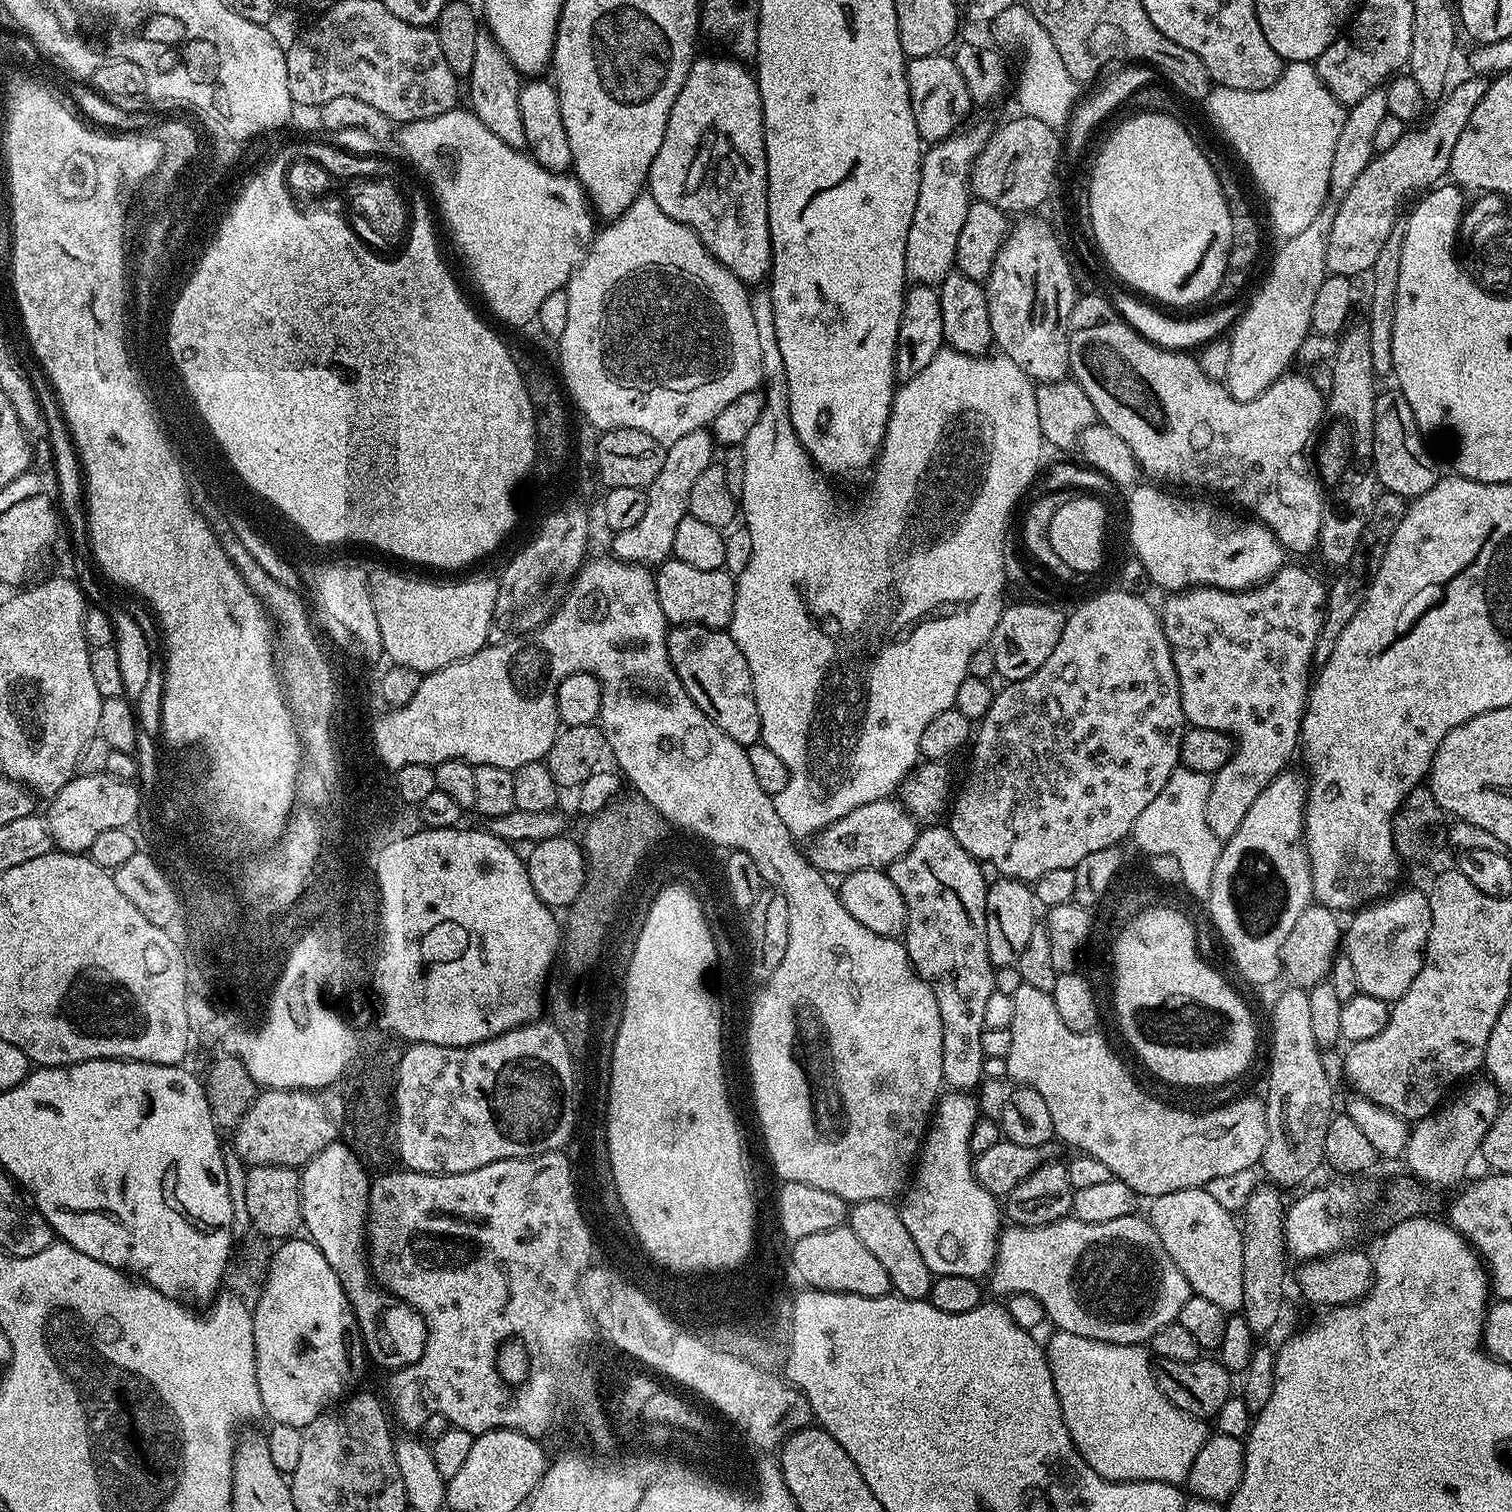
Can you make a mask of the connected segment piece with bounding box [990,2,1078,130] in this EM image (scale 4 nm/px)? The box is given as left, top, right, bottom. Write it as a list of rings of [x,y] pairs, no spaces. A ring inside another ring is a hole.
[[[1017,2],[992,20],[990,31],[1004,44],[1016,44],[1019,40],[1024,43],[1024,66],[1020,74],[1020,89],[1016,92],[1019,111],[1030,118],[1038,118],[1038,122],[1046,122],[1046,126],[1063,129],[1078,101],[1078,85],[1074,78],[1070,78],[1066,66],[1062,66],[1062,57],[1050,34],[1046,34],[1046,26],[1038,22],[1036,12]]]

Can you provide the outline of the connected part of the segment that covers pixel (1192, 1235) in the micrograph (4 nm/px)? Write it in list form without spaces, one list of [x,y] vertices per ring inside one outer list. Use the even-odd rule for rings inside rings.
[[[1207,1187],[1153,1196],[1149,1204],[1152,1205],[1146,1211],[1146,1219],[1154,1226],[1162,1246],[1166,1246],[1166,1254],[1174,1258],[1174,1266],[1182,1270],[1193,1293],[1222,1306],[1226,1313],[1239,1313],[1244,1306],[1244,1234],[1237,1217],[1210,1198]]]

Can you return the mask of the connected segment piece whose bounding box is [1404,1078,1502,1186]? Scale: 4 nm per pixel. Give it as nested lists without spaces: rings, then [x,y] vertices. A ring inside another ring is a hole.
[[[1481,1078],[1449,1102],[1418,1120],[1409,1131],[1404,1155],[1407,1171],[1428,1186],[1450,1186],[1463,1176],[1466,1164],[1479,1153],[1482,1141],[1500,1112],[1502,1096],[1495,1084]]]

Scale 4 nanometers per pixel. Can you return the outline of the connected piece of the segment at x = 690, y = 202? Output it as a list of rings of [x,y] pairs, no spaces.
[[[704,56],[693,59],[692,68],[688,71],[686,82],[674,98],[674,110],[670,110],[670,122],[666,126],[666,134],[662,138],[662,146],[658,146],[658,154],[648,171],[647,191],[662,206],[662,214],[670,214],[674,222],[682,222],[708,247],[708,252],[730,274],[734,274],[746,286],[753,286],[760,279],[767,277],[772,270],[772,243],[770,242],[770,230],[768,229],[768,159],[766,158],[766,142],[764,141],[764,111],[762,110],[762,98],[760,87],[756,84],[756,77],[751,71],[748,72],[743,63],[735,58],[724,56]]]

